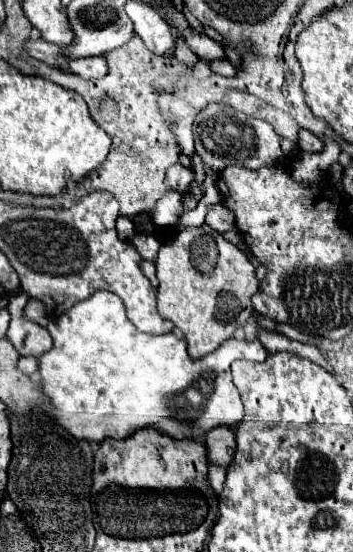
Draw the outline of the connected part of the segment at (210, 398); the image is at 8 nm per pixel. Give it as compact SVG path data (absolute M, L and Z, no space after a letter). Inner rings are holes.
M95 291L89 299L79 301L55 321L51 319L47 331L53 337L53 349L39 359L41 393L55 407L51 415L71 437L89 443L103 439L125 439L139 429L153 427L173 439L203 441L205 433L219 425L235 427L243 419L243 403L239 391L231 381L231 363L237 359L265 361L267 351L259 341L227 339L213 353L199 361L191 361L185 351L185 341L167 335L147 335L137 331L129 321L123 301L111 291Z

